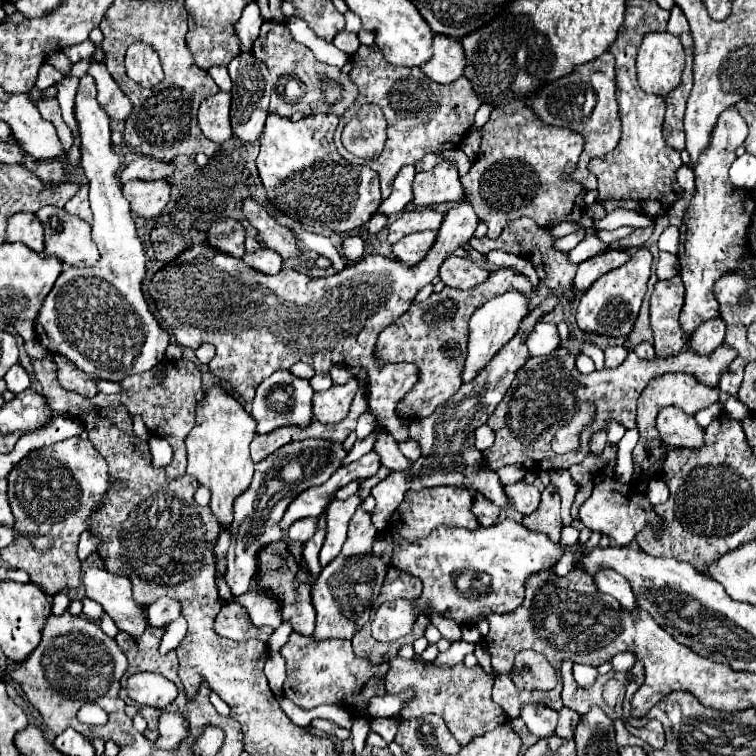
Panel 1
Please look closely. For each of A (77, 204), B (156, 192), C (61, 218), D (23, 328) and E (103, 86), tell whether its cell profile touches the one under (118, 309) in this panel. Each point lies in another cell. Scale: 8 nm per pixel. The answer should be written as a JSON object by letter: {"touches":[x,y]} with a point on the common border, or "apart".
{"A":{"touches":[89,204]},"B":{"touches":[126,198]},"C":{"touches":[96,247]},"D":{"touches":[34,330]},"E":{"touches":[96,97]}}

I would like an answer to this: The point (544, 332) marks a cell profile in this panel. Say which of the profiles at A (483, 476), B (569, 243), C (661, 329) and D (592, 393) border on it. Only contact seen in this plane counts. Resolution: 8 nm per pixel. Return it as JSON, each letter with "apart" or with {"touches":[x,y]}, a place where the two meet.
{"A":{"touches":[527,335]},"B":"apart","C":"apart","D":{"touches":[546,354]}}

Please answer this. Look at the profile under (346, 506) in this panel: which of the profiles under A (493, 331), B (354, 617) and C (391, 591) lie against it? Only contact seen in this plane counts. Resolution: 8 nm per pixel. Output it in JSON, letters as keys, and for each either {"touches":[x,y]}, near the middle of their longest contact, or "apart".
{"A":"apart","B":{"touches":[332,560]},"C":"apart"}

